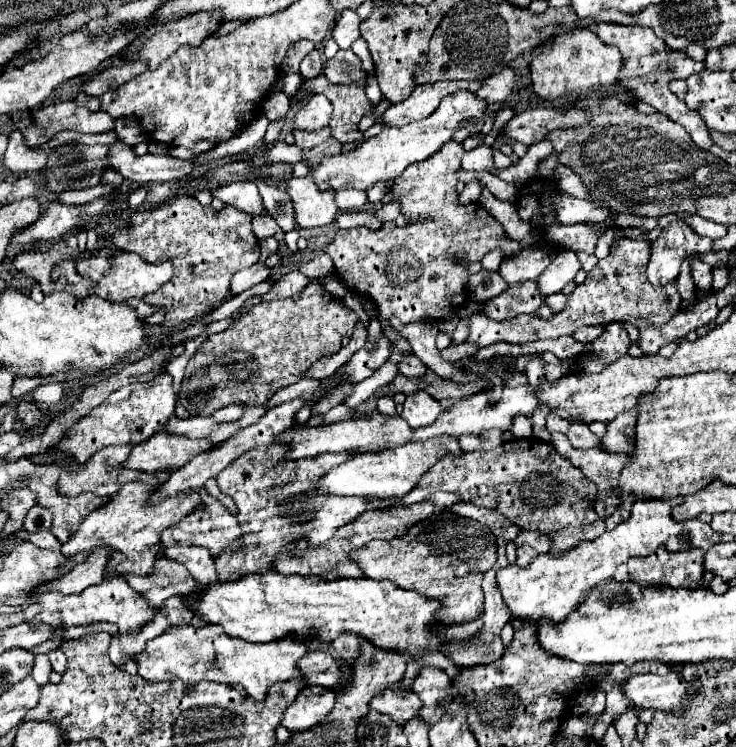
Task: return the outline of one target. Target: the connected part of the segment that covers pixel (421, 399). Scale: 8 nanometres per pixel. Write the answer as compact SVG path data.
M416 391L406 397L400 417L410 425L412 431L416 431L420 427L432 425L440 413L442 405L434 397L430 397L426 391Z

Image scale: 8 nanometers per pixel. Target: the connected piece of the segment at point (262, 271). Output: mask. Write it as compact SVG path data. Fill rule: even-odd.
M256 263L256 265L248 267L248 269L242 269L242 271L234 273L232 287L230 287L232 295L238 295L238 293L242 293L242 291L270 279L270 275L272 275L272 267L268 267L266 263Z

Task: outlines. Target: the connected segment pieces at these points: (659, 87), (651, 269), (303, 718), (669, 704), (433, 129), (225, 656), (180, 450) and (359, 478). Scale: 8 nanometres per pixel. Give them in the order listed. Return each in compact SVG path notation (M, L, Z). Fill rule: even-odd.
M598 23L596 25L596 35L600 37L602 43L616 45L620 49L624 65L622 65L622 71L618 75L618 83L624 89L630 89L630 93L634 93L634 97L638 101L644 101L644 103L652 105L658 113L664 113L670 121L680 123L700 149L708 149L712 145L710 133L708 133L702 117L698 115L697 111L689 109L685 102L679 100L669 89L669 83L672 79L690 77L694 73L700 73L704 69L704 63L698 63L698 61L686 57L684 53L666 51L664 41L660 37L656 37L646 27L638 25L626 27L626 25L614 25L614 23ZM670 65L674 65L674 69L670 69Z
M674 219L652 243L652 257L646 269L648 279L656 287L666 285L678 277L680 265L688 255L711 251L712 239L698 235L690 225Z
M306 685L294 699L294 703L284 711L282 725L288 731L306 731L318 725L334 707L336 693L322 689L318 685Z
M674 671L668 675L630 675L624 685L624 697L638 709L682 713L682 699L690 695L694 695L694 691L690 691L686 681Z
M458 91L456 95L446 97L440 107L426 119L414 121L404 127L384 127L376 137L362 143L358 149L350 153L340 153L334 157L324 157L320 167L312 169L310 177L316 181L318 189L368 189L378 181L396 179L404 169L412 163L424 161L426 157L438 153L446 141L452 141L454 133L468 121L472 125L478 125L484 115L488 113L488 103L478 99L470 91Z
M206 624L203 627L178 625L168 627L162 635L146 641L144 651L136 653L138 673L148 681L172 681L182 679L186 685L198 681L216 681L224 685L242 685L244 691L262 701L268 687L278 681L290 681L304 677L294 663L310 653L308 643L294 637L284 637L270 643L250 643L228 637L220 625Z
M156 433L152 435L146 445L134 445L126 469L138 469L138 471L176 471L184 467L190 457L204 453L212 449L212 443L208 439L188 439L182 435L170 435L170 433Z
M432 437L426 441L412 441L400 447L374 451L374 453L358 453L354 459L334 467L328 471L318 485L318 493L322 495L360 495L360 497L380 497L380 499L402 499L408 495L418 479L444 455L460 455L462 449L456 437Z

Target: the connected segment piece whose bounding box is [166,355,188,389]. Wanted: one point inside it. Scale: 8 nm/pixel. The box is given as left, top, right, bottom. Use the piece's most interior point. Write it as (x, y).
(176, 367)

